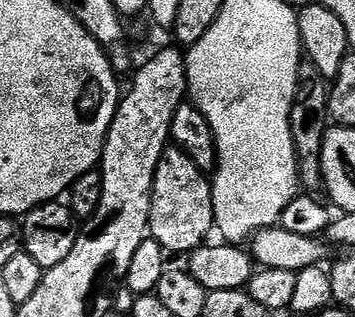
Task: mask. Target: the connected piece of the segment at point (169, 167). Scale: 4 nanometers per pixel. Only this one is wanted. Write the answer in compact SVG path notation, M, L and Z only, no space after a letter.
M168 146L161 154L157 174L151 191L151 209L149 210L150 239L158 242L164 253L184 252L190 254L196 248L203 247L207 236L215 228L213 214L213 194L208 173L197 170L179 148Z

